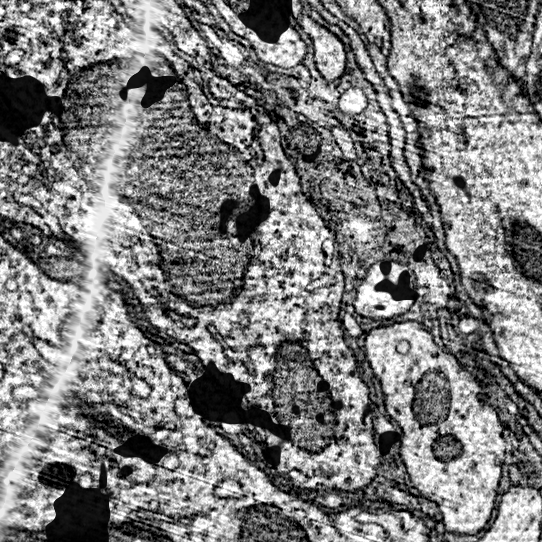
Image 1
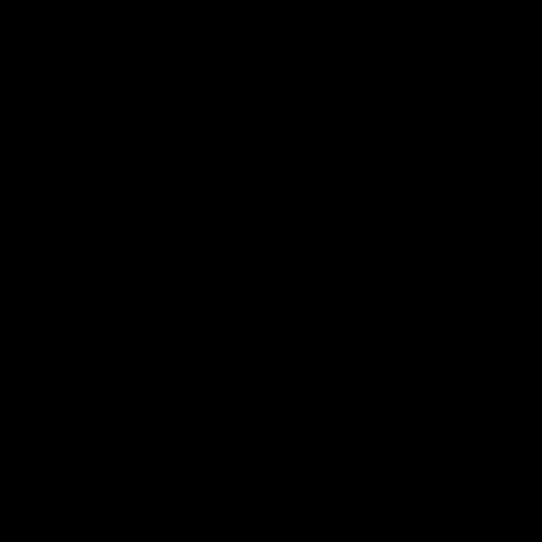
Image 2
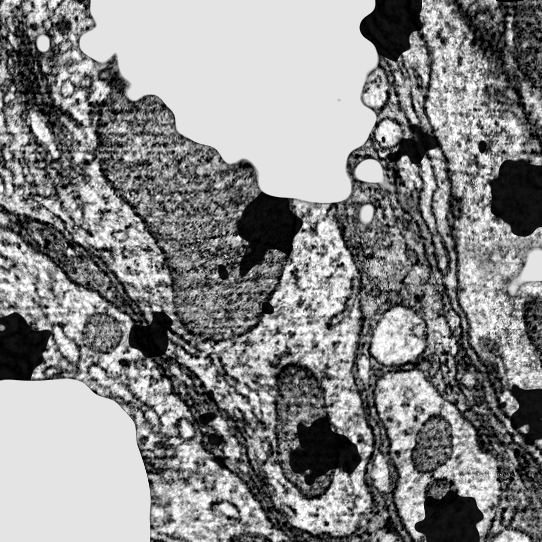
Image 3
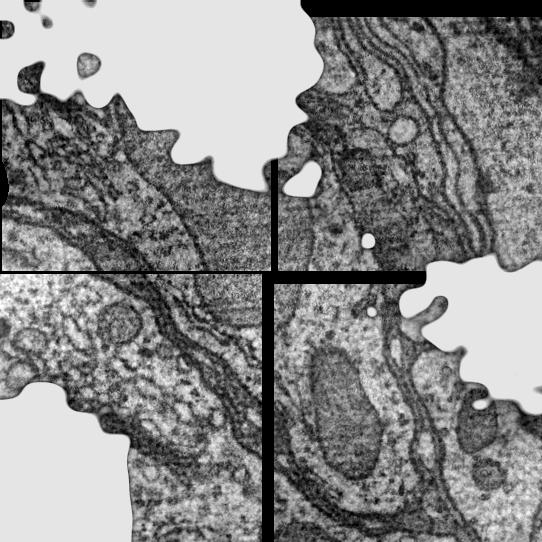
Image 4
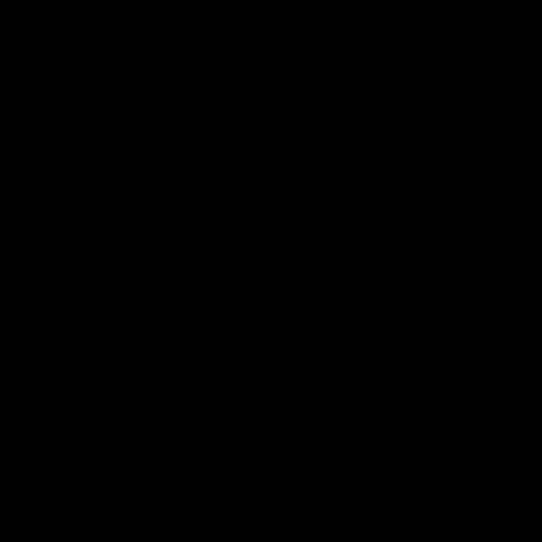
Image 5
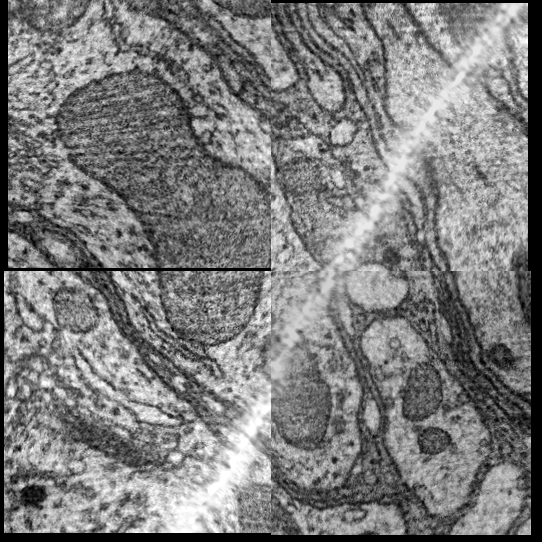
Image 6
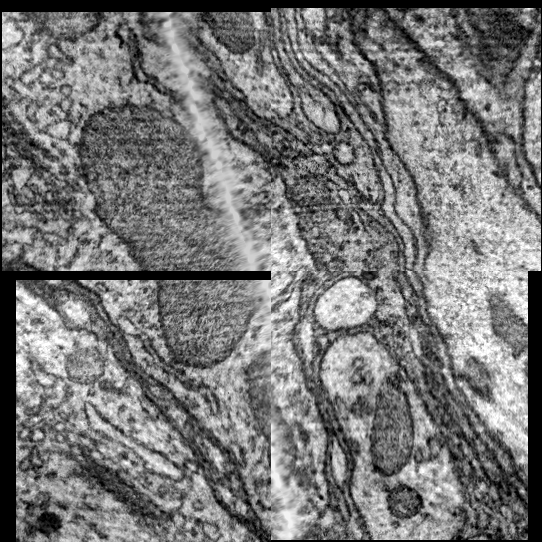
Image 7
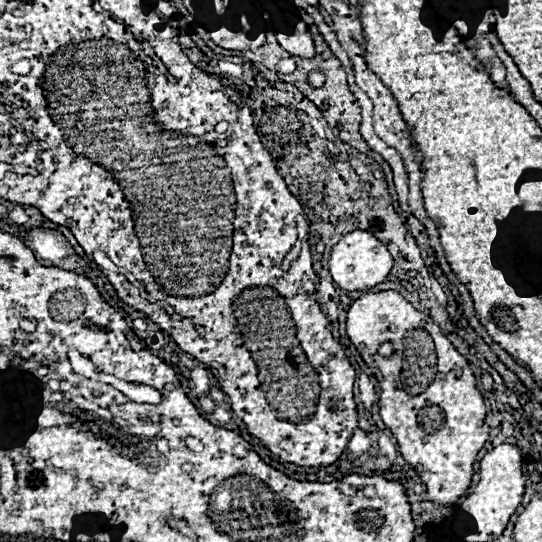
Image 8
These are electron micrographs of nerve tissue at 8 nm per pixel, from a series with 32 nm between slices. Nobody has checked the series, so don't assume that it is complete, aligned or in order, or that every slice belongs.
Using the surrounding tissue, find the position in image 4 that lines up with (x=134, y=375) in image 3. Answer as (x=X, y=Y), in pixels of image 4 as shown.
(x=159, y=365)

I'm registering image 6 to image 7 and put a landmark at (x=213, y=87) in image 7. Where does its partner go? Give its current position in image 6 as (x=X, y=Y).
(x=214, y=49)

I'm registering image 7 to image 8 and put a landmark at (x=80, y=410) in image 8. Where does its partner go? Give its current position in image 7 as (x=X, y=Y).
(x=98, y=467)

